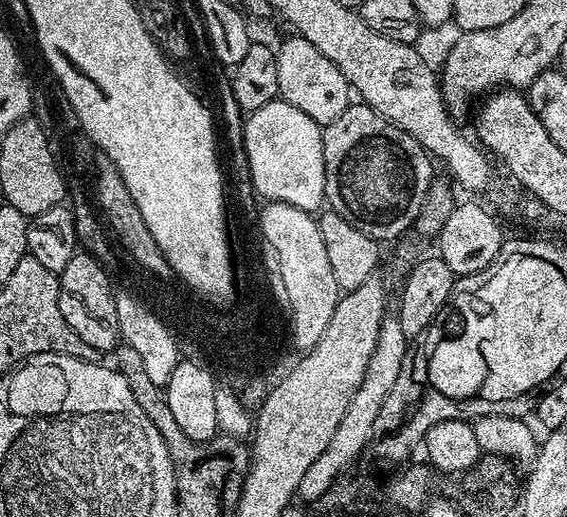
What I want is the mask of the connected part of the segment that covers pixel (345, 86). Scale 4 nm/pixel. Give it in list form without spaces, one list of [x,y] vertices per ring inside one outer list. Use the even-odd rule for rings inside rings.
[[[292,36],[282,46],[276,47],[277,63],[279,64],[279,98],[280,101],[299,108],[299,112],[307,112],[311,120],[318,124],[333,122],[351,104],[351,87],[349,81],[305,38]]]

